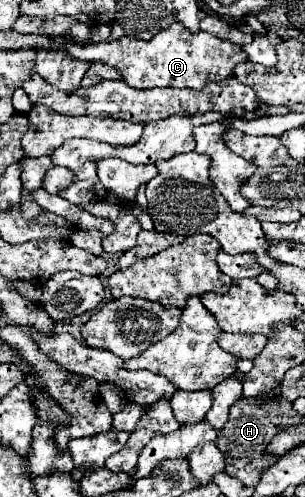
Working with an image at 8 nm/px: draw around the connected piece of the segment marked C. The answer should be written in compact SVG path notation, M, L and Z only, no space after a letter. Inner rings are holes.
M174 22L170 28L156 34L152 40L136 40L136 38L120 38L108 44L68 44L68 54L78 60L88 62L104 62L114 66L124 82L132 88L204 88L210 80L226 80L232 76L232 70L238 62L246 62L246 52L226 40L220 40L208 32L192 34L182 24Z

